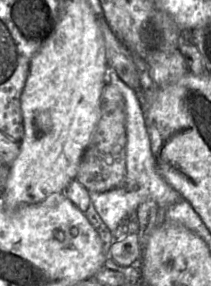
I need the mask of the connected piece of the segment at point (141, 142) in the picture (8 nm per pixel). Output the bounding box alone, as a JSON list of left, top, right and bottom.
[89,66,182,232]

